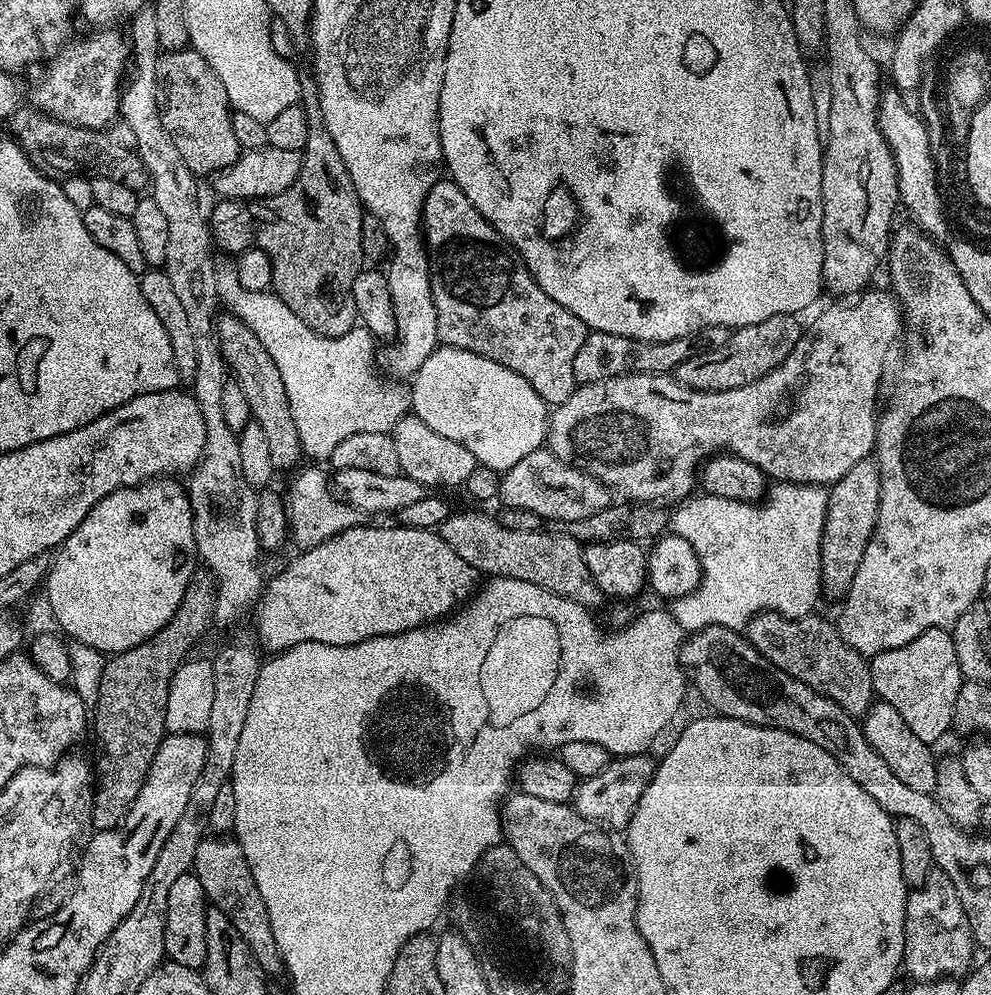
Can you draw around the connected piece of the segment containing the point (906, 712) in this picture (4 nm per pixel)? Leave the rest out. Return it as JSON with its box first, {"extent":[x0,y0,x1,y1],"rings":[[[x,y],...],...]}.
{"extent":[870,629,962,746],"rings":[[[949,629],[926,630],[922,634],[918,634],[918,638],[914,638],[914,642],[906,642],[906,646],[891,648],[871,657],[870,667],[873,693],[890,706],[894,706],[894,710],[898,710],[898,714],[902,714],[906,726],[910,726],[910,730],[914,730],[914,734],[918,734],[918,738],[922,738],[922,742],[926,742],[930,746],[935,745],[935,740],[942,739],[947,732],[950,732],[954,702],[958,698],[962,677],[958,666],[958,654],[954,654],[954,642]]]}

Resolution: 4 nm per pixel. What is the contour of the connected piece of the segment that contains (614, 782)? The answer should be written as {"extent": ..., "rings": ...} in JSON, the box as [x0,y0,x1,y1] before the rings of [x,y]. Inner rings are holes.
{"extent":[574,755,654,830],"rings":[[[651,755],[621,756],[609,759],[608,765],[601,772],[590,778],[580,780],[576,785],[574,807],[578,815],[592,824],[598,824],[609,830],[627,829],[630,818],[638,806],[638,798],[646,790],[652,777],[654,760]]]}

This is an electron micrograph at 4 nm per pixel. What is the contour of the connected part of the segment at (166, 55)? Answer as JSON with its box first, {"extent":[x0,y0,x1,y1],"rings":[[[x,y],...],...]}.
{"extent":[156,46,242,178],"rings":[[[191,46],[180,52],[164,52],[156,62],[156,78],[162,93],[160,117],[188,169],[198,178],[208,178],[235,162],[242,149],[234,138],[233,109],[218,74],[210,70],[210,62]]]}

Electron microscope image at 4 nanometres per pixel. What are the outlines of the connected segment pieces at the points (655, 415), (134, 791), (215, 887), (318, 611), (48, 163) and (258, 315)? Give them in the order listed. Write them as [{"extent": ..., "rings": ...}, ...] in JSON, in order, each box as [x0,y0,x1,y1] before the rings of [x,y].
[{"extent":[546,290,902,502],"rings":[[[884,290],[884,292],[872,291],[851,292],[849,296],[841,296],[832,302],[836,304],[830,305],[809,328],[807,325],[798,346],[794,346],[794,350],[790,350],[788,357],[777,368],[770,370],[770,374],[766,374],[746,386],[738,386],[734,390],[718,390],[717,392],[694,390],[681,384],[675,375],[663,372],[626,374],[618,378],[606,378],[602,382],[581,384],[574,390],[574,394],[570,394],[570,398],[566,398],[566,402],[557,404],[551,409],[546,447],[563,464],[571,464],[573,468],[579,468],[581,472],[590,474],[595,480],[605,484],[617,497],[628,502],[683,501],[693,491],[691,488],[697,487],[700,465],[709,456],[722,452],[728,452],[746,462],[754,462],[754,466],[758,466],[758,470],[762,470],[765,476],[776,482],[831,486],[842,478],[842,474],[846,474],[846,470],[850,470],[850,466],[858,466],[858,462],[869,459],[873,455],[876,446],[876,421],[878,419],[876,399],[880,396],[880,379],[884,376],[884,352],[891,350],[892,343],[895,342],[900,328],[902,332],[902,313],[899,304],[896,303],[895,296],[888,290]]]},{"extent":[92,570,216,831],"rings":[[[204,570],[193,573],[182,600],[169,623],[162,626],[151,638],[131,647],[130,650],[111,655],[104,663],[99,679],[98,702],[94,706],[92,735],[96,738],[96,764],[94,760],[94,789],[92,797],[92,823],[95,831],[116,828],[124,820],[129,806],[138,796],[149,772],[154,754],[166,735],[166,703],[169,698],[169,682],[178,665],[191,655],[190,650],[214,622],[216,612],[216,583]]]},{"extent":[192,838,284,977],"rings":[[[205,838],[200,841],[196,850],[196,857],[192,863],[192,872],[202,882],[202,890],[205,897],[210,901],[211,907],[222,910],[230,922],[234,922],[234,930],[242,934],[242,942],[250,946],[254,958],[269,977],[281,975],[284,972],[284,963],[280,960],[280,953],[276,951],[274,942],[274,930],[270,930],[270,918],[266,914],[266,902],[262,902],[262,894],[258,894],[258,886],[254,882],[254,874],[250,874],[250,866],[242,854],[240,845],[232,838]]]},{"extent":[254,526,478,653],"rings":[[[395,526],[396,528],[368,527],[352,527],[342,530],[336,536],[330,537],[328,541],[322,542],[321,545],[303,549],[298,554],[301,556],[294,557],[269,584],[267,581],[263,585],[262,591],[254,604],[256,636],[269,648],[269,653],[285,652],[290,646],[298,646],[302,642],[322,642],[330,646],[350,646],[370,638],[393,636],[411,628],[419,628],[425,622],[436,622],[441,618],[447,617],[457,605],[467,601],[473,595],[474,589],[478,584],[478,580],[475,580],[477,577],[474,575],[474,569],[466,562],[462,562],[462,558],[458,558],[458,554],[454,554],[454,550],[450,550],[450,546],[446,546],[446,542],[440,537],[439,531],[431,528],[418,530],[417,528],[406,528],[403,526]]]},{"extent":[6,106,148,190],"rings":[[[21,106],[6,121],[11,139],[23,150],[26,158],[45,176],[64,178],[69,174],[83,174],[91,178],[114,178],[122,186],[137,190],[146,184],[148,171],[137,152],[110,139],[107,131],[94,128],[79,128],[61,120],[53,120],[45,112],[37,112],[28,106]]]},{"extent":[216,271,412,461],"rings":[[[221,271],[216,285],[223,307],[225,304],[231,315],[246,322],[258,342],[266,346],[270,358],[274,358],[274,366],[278,366],[278,374],[282,374],[286,386],[290,412],[298,426],[300,451],[312,459],[309,461],[331,461],[338,442],[350,438],[350,434],[391,433],[392,427],[409,415],[412,406],[409,385],[388,378],[376,381],[372,373],[374,337],[367,328],[357,326],[341,337],[323,337],[310,330],[275,292],[247,292],[238,282],[235,271]]]}]

